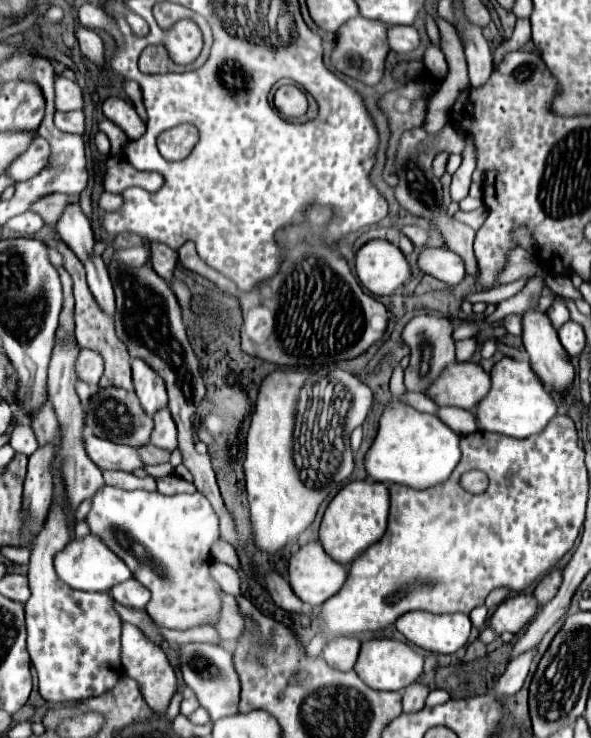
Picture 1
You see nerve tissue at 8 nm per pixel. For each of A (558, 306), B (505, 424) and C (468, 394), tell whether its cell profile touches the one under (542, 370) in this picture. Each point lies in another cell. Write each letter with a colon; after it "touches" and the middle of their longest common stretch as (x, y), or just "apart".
A: touches (550, 321)
B: touches (536, 374)
C: apart

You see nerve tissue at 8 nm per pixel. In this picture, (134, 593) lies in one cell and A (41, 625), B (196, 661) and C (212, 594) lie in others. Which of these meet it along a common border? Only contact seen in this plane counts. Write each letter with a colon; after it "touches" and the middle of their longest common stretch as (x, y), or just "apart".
A: touches (112, 597)
B: apart
C: touches (146, 589)

